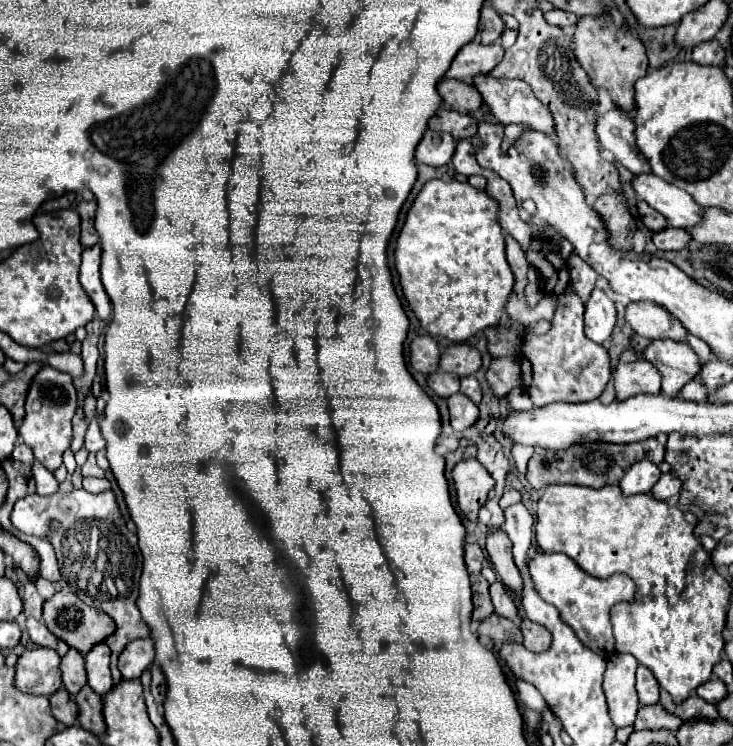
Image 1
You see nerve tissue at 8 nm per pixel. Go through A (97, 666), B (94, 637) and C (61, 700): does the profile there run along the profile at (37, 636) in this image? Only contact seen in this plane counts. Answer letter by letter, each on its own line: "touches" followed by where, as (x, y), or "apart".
A: apart
B: touches (55, 635)
C: apart

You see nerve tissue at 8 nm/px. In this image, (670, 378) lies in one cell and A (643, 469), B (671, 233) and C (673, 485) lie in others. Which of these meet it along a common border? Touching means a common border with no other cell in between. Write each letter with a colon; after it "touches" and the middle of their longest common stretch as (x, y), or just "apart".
A: apart
B: apart
C: apart

